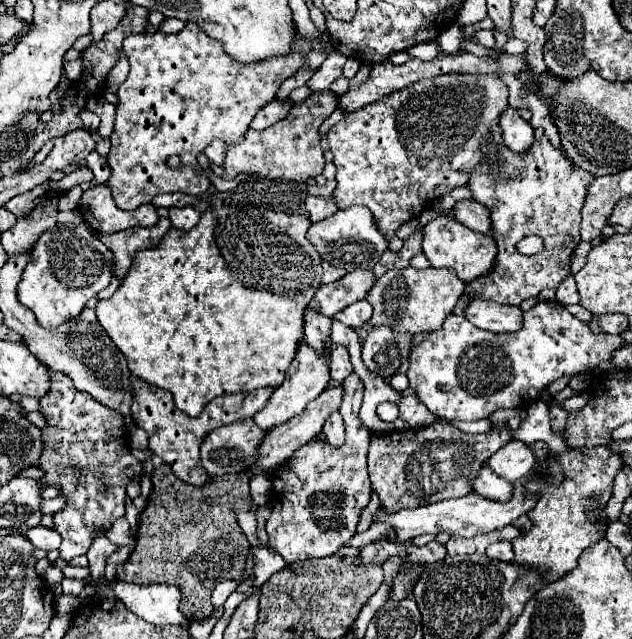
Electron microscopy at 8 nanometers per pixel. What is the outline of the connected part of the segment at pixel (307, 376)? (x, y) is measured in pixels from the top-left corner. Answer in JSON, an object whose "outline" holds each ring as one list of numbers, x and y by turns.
{"outline":[[300,343,300,349,294,357,294,361,290,363,290,367,286,369,286,377,284,377,284,383,282,387,278,387,272,397,268,399,268,405,264,411,256,413,254,421,256,425,260,425,262,429,272,429,276,425,282,425,286,423,288,419,292,419,294,415,302,413,306,409,306,405,318,397,324,389,330,387,330,373,328,373,328,359,330,359,330,353,328,353,328,347,318,353,316,349,312,349,308,343]]}

